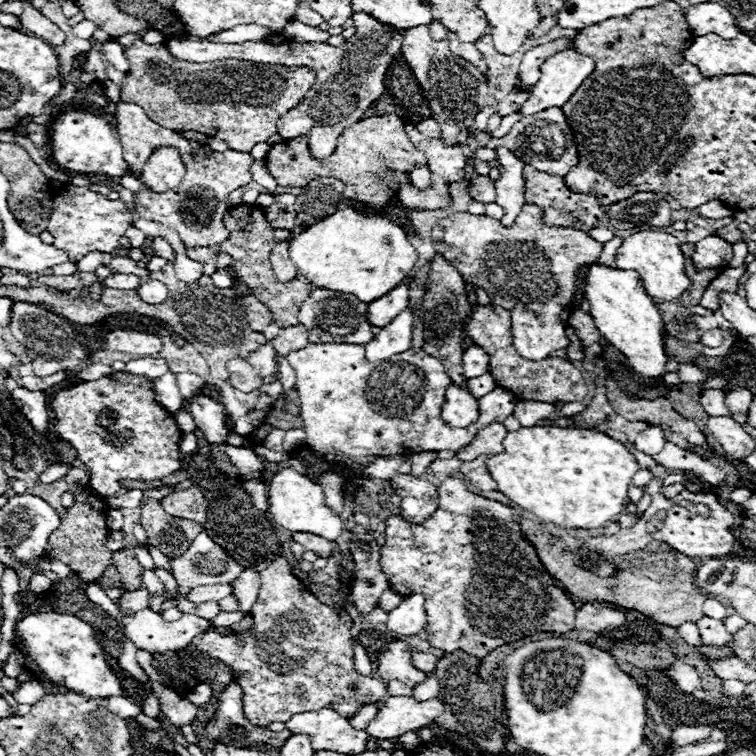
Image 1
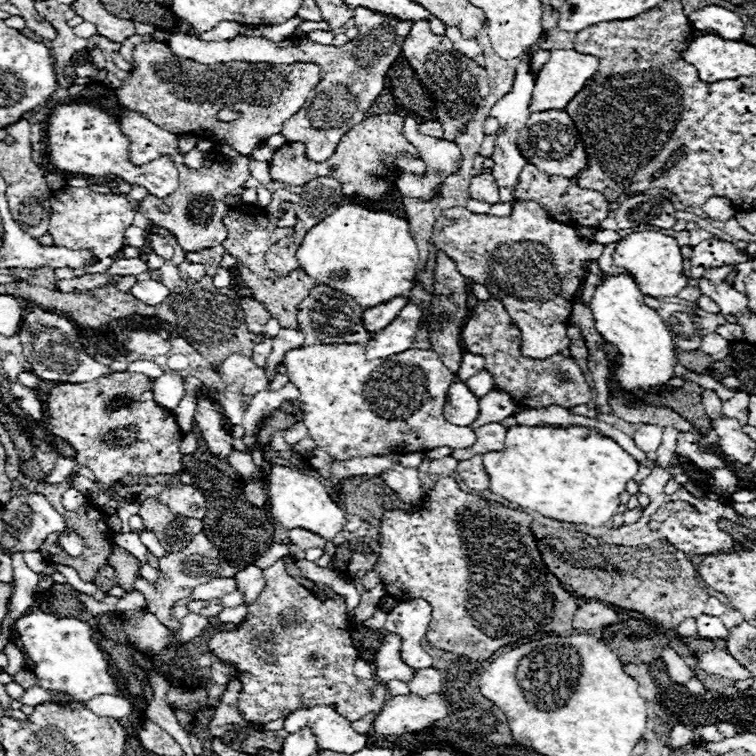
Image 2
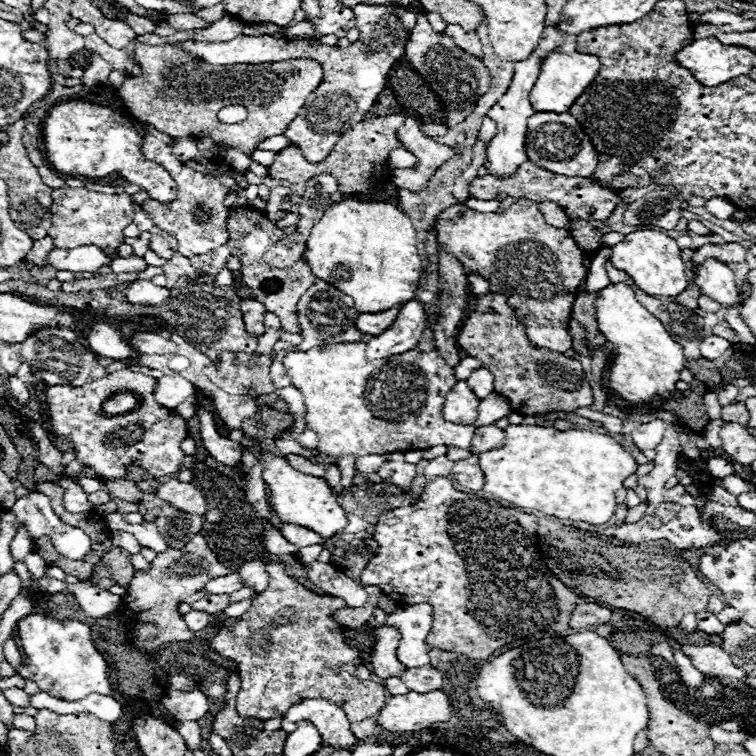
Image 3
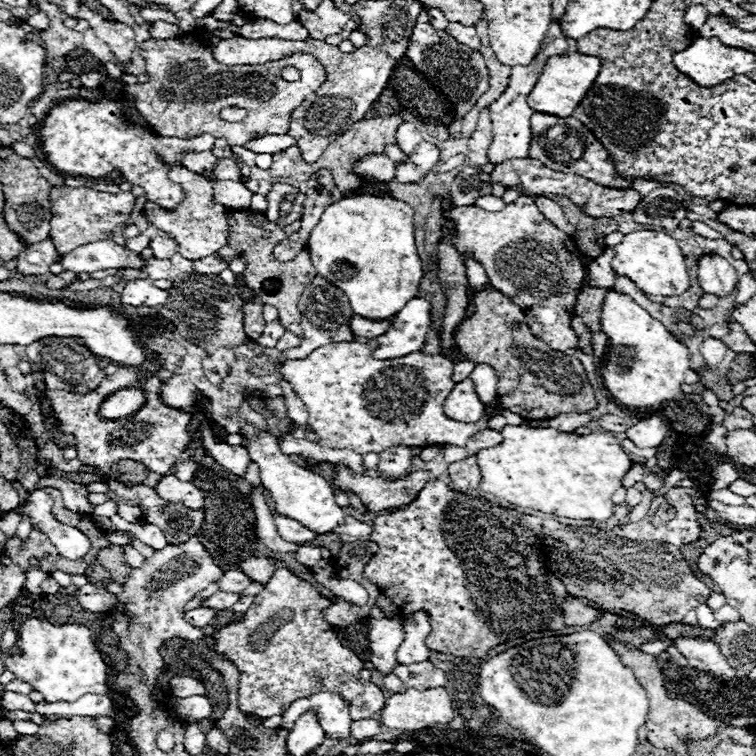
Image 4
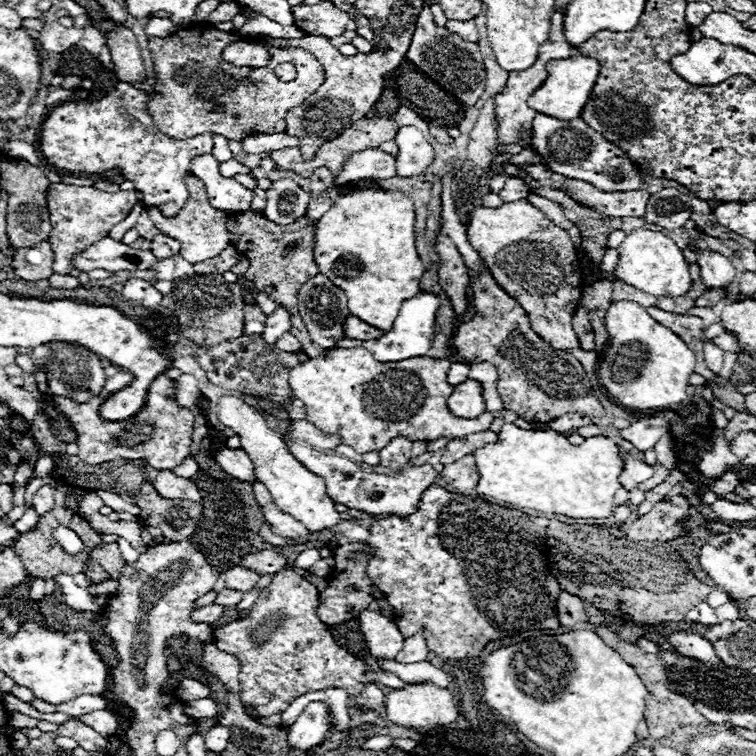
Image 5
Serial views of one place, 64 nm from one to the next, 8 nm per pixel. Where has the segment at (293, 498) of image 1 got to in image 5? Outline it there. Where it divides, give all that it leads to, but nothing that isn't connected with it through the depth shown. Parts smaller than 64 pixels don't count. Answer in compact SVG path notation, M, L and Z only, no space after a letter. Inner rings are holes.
M222 396L218 402L218 418L222 424L232 428L242 438L242 450L256 464L256 478L268 488L274 504L302 522L310 532L330 530L340 522L340 512L334 508L334 502L326 494L326 482L318 474L304 468L284 446L280 432L274 432L266 426L260 412L244 404L240 398Z

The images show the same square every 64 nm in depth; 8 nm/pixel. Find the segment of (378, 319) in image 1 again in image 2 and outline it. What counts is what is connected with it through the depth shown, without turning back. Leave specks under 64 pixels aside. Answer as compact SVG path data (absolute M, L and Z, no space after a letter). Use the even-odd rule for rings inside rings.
M396 296L388 304L380 304L376 308L366 308L362 314L362 320L364 320L368 332L380 332L382 328L386 328L400 314L400 310L406 304L408 304L406 296Z

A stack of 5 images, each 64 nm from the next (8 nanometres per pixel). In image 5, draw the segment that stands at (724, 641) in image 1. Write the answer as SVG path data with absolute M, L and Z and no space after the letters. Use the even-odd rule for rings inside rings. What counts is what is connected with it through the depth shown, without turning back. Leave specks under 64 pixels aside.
M700 602L696 608L698 608L698 612L700 612L700 622L702 622L704 626L708 626L708 624L718 624L718 618L716 614L714 614L714 608L710 608L706 602Z

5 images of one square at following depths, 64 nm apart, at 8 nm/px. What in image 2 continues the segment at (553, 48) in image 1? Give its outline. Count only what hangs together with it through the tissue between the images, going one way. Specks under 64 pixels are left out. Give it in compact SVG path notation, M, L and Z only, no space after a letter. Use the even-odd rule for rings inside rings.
M538 48L538 50L534 50L534 52L532 52L532 56L530 56L530 70L532 70L532 74L534 74L534 76L538 76L540 68L546 64L546 60L548 60L548 58L550 58L550 50Z

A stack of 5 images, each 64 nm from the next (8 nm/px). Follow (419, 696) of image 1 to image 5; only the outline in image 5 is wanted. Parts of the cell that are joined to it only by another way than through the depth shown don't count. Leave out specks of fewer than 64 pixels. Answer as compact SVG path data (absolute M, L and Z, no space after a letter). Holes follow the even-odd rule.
M390 660L390 662L382 662L380 666L382 666L382 670L396 674L406 684L410 684L410 682L412 684L416 684L416 682L432 682L432 684L448 688L446 672L432 666L430 662L418 662L418 664L408 664L406 666L406 664L400 664L396 660Z

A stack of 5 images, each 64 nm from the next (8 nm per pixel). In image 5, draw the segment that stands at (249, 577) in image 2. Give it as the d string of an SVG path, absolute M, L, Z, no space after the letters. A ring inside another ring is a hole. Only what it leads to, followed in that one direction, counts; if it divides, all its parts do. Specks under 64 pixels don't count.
M260 550L256 554L250 554L246 556L240 566L244 568L252 568L254 572L260 572L260 576L266 576L266 574L276 574L278 570L282 570L286 564L286 558L276 554L276 550Z

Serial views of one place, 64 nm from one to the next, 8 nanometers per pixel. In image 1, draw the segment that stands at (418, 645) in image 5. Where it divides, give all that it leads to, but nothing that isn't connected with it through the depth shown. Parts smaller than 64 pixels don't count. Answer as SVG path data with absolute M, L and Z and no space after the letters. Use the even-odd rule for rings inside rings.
M412 594L408 596L398 608L394 608L386 620L386 626L394 632L400 634L418 634L420 628L426 626L424 620L426 612L424 612L424 596L422 594ZM414 652L414 656L412 656L414 666L420 668L420 670L424 670L424 672L434 672L439 659L440 658L434 654L424 652Z

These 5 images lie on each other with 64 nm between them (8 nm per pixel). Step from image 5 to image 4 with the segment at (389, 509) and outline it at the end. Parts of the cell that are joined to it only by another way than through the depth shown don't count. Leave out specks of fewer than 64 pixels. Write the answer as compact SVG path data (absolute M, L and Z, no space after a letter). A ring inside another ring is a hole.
M336 464L336 468L338 468L336 486L346 492L348 490L356 492L360 496L360 500L370 510L384 510L390 506L406 506L412 500L416 500L418 492L430 480L426 470L412 472L402 480L382 480L382 478L352 474L342 464Z

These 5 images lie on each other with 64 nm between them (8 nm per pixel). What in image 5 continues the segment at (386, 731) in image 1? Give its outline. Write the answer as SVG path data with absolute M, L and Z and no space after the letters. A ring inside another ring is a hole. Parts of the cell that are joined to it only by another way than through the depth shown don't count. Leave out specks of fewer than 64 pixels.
M408 684L402 690L390 690L386 694L386 718L404 728L424 728L436 724L450 724L458 718L458 710L454 706L452 694L446 688L434 684Z

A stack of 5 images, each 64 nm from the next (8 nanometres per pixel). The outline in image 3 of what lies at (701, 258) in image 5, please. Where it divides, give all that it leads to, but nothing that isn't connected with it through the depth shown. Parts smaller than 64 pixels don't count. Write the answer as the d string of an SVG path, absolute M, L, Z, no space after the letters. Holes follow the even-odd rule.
M706 260L696 276L696 284L700 286L700 292L704 296L714 298L716 302L724 304L726 308L742 304L742 296L736 288L734 282L734 272L728 268L728 264L716 262L716 260Z

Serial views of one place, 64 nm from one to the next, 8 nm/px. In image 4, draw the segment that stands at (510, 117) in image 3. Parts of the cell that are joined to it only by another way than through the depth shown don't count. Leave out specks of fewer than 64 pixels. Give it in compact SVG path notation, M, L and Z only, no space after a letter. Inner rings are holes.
M552 22L550 28L548 28L548 36L544 38L544 44L540 44L540 52L534 56L532 64L512 68L512 78L508 82L508 88L504 90L500 100L490 104L490 118L492 118L492 124L494 124L494 140L488 148L488 160L492 164L500 164L504 160L516 160L516 158L526 158L528 156L528 146L530 146L530 138L532 138L530 116L534 114L534 110L528 108L526 98L532 92L534 84L538 82L546 60L554 54L566 54L566 48L568 48L568 44L566 44L564 32L560 30L560 24Z

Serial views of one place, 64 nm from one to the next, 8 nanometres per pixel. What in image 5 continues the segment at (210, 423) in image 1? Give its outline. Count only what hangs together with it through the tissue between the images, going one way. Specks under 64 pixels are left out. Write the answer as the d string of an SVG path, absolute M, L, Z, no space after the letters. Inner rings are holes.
M218 448L214 452L216 462L222 466L222 470L242 482L252 482L254 480L254 464L248 458L248 454L244 454L242 448Z

